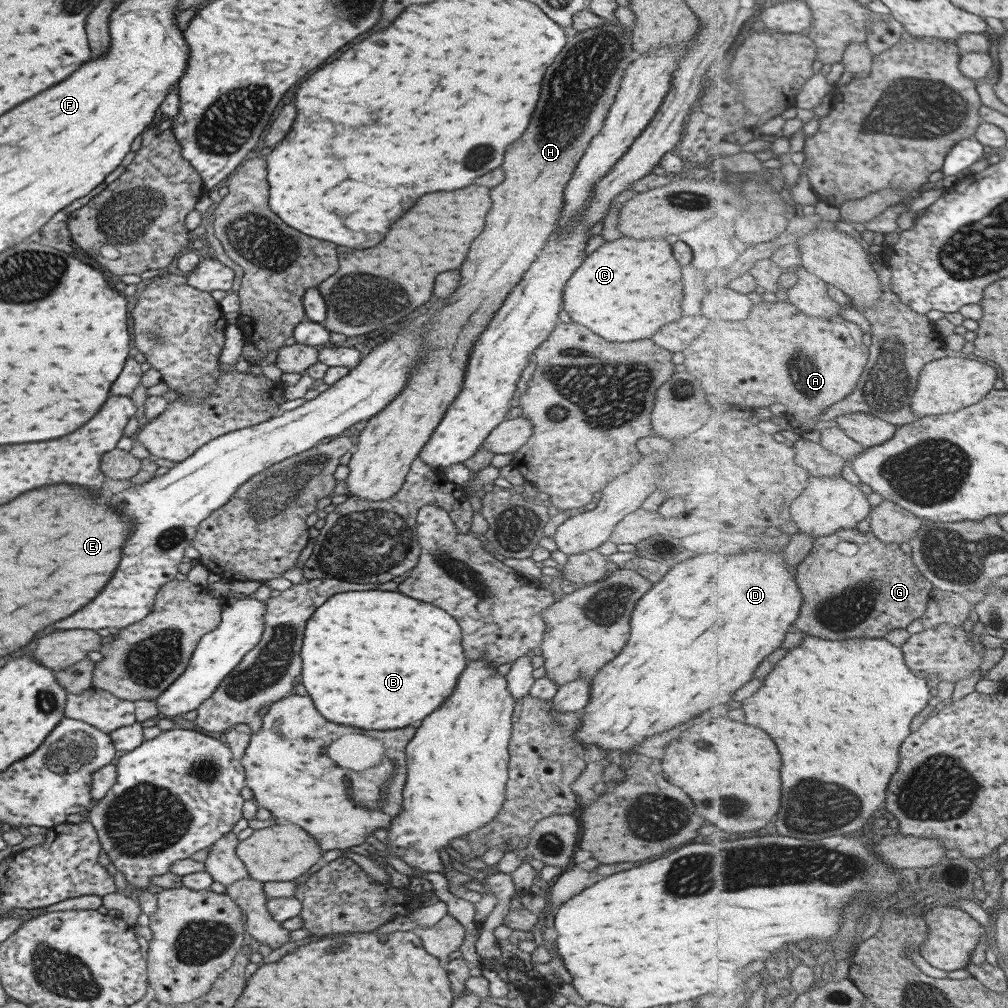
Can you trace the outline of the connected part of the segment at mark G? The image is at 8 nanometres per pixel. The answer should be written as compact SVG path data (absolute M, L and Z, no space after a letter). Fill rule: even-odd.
M857 528L841 529L831 536L817 537L809 556L797 566L797 582L805 596L805 608L797 620L797 628L819 636L821 632L837 632L839 638L883 638L887 632L907 628L928 610L934 584L916 566L899 544L885 543L874 532L860 532Z

